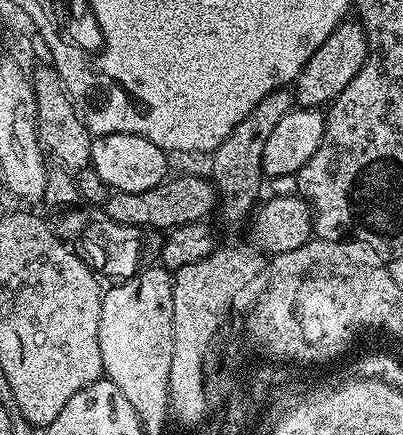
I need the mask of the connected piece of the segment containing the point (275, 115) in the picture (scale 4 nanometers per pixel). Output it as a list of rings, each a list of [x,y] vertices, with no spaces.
[[[282,87],[271,91],[271,95],[255,103],[243,123],[239,123],[239,127],[235,127],[235,131],[231,131],[227,139],[223,139],[221,146],[213,150],[211,180],[219,194],[219,213],[227,220],[237,221],[245,216],[248,218],[258,208],[262,200],[263,147],[267,147],[267,139],[271,136],[271,131],[275,131],[275,123],[279,123],[279,119],[290,113],[294,107],[295,93],[292,88]]]

